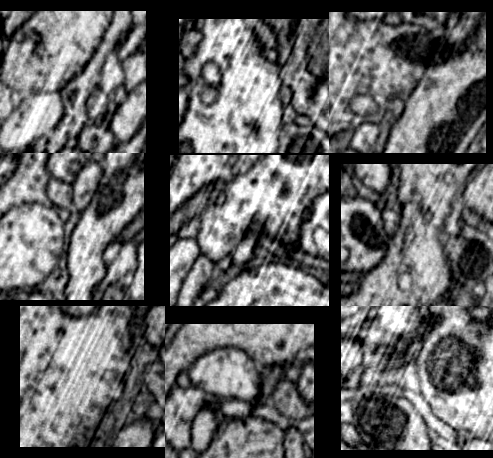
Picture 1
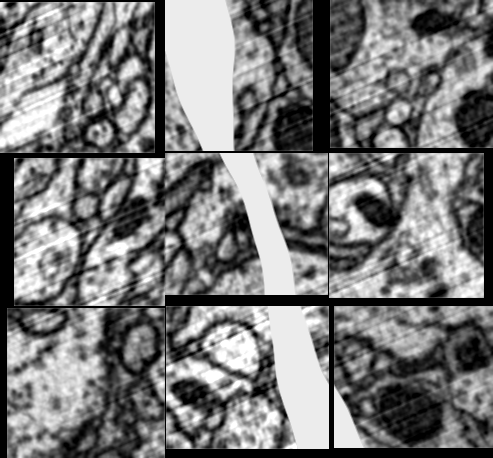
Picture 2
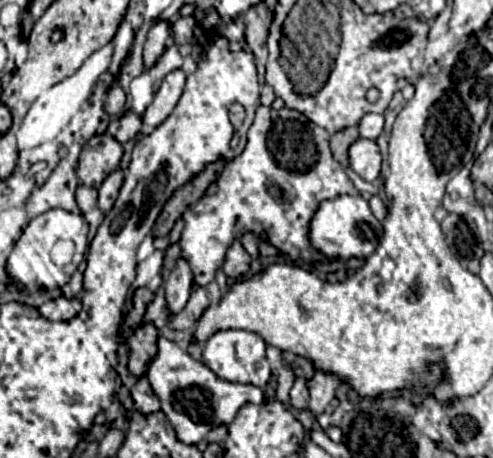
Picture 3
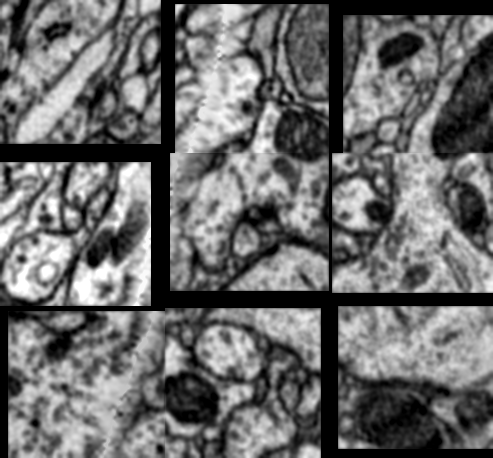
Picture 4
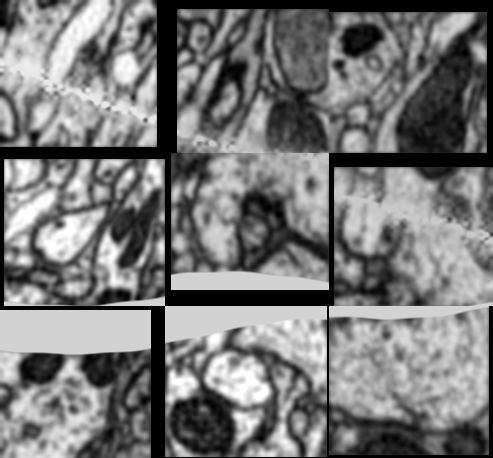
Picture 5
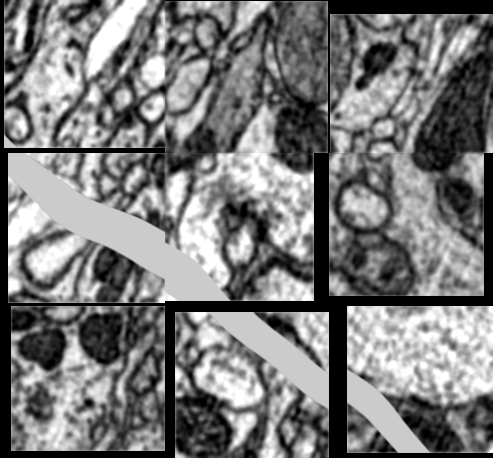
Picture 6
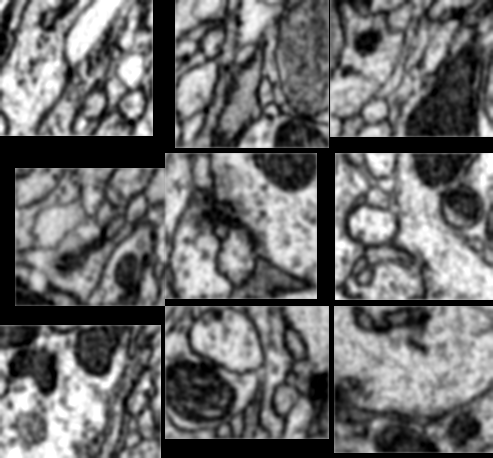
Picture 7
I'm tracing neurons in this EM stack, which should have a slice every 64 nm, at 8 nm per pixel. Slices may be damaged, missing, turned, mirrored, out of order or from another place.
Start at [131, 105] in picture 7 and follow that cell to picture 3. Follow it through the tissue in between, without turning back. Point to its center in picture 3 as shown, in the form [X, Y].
[127, 127]

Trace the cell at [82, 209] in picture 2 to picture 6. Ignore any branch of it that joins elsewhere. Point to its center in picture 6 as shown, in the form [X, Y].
[108, 183]

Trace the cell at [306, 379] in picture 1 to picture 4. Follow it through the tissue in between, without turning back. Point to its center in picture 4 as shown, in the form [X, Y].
[313, 391]

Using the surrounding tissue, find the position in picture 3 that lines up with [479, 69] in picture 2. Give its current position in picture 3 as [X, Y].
[453, 82]

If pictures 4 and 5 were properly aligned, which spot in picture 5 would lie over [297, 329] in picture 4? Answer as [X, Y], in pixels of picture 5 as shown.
[309, 349]

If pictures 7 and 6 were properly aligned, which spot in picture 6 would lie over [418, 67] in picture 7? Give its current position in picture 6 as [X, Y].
[426, 89]

